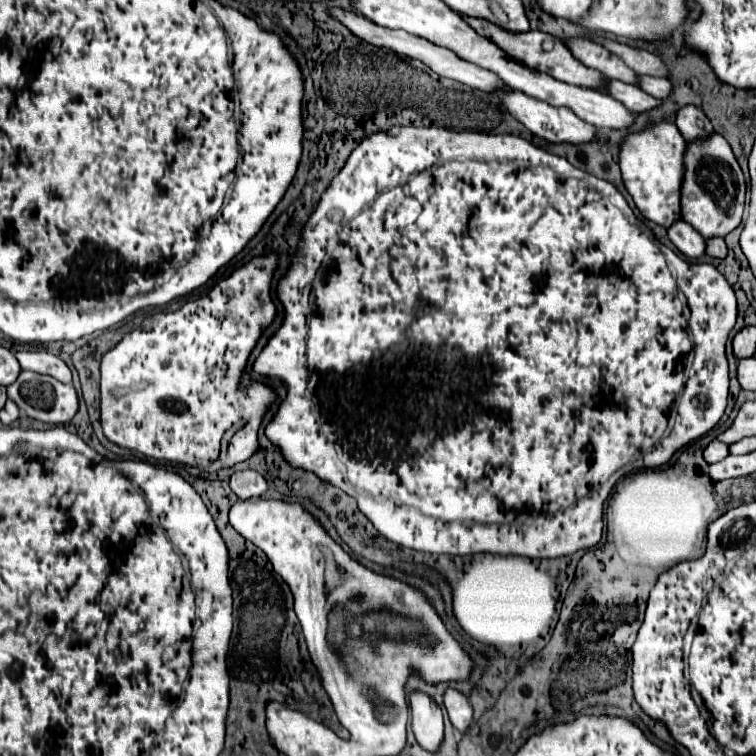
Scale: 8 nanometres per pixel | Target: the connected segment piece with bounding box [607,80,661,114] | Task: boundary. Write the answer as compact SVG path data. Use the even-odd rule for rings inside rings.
M609 80L607 84L607 94L619 102L623 102L631 112L641 114L653 108L661 106L661 100L651 98L647 92L643 92L641 88L633 86L633 84L625 84L619 80Z

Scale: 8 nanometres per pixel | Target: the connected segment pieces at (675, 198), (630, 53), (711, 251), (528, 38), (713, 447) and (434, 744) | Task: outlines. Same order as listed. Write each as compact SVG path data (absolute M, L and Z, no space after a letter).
M659 122L639 134L631 134L621 146L619 164L621 164L627 192L631 194L643 218L663 228L671 228L671 224L681 218L679 190L683 184L683 150L685 148L687 148L685 138L679 134L677 126L671 122Z
M601 40L601 44L605 44L605 48L609 48L611 52L615 52L617 56L621 56L625 60L625 64L629 68L633 68L635 72L639 72L641 76L659 76L659 78L669 78L669 70L663 64L663 60L645 50L645 48L631 48L613 40Z
M711 238L707 240L707 254L713 258L725 258L727 256L727 244L723 238Z
M465 18L465 22L469 26L473 26L475 32L491 38L497 42L499 48L503 48L507 54L511 54L513 58L519 58L519 62L525 62L527 66L535 68L535 70L541 70L561 82L567 82L567 84L573 84L573 86L581 86L581 88L593 88L593 90L599 90L599 82L607 82L607 78L599 72L599 70L593 70L593 68L587 68L583 66L579 60L573 58L571 50L563 44L563 40L551 36L551 34L545 34L545 32L525 32L525 34L505 34L505 30L501 30L499 26L487 22L487 20L479 20L479 18Z
M713 440L705 452L703 452L703 458L709 462L709 464L715 464L715 462L721 462L723 458L729 456L729 444L725 442L719 442L719 440Z
M413 692L409 702L413 712L411 728L417 744L431 754L437 752L443 742L443 714L439 706L423 692Z

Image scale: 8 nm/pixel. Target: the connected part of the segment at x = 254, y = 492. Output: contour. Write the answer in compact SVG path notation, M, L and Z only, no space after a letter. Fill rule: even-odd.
M253 470L235 472L235 474L229 478L229 484L231 484L231 490L233 490L241 500L259 498L259 496L263 496L265 490L267 490L265 478L263 478L259 472L253 472Z

